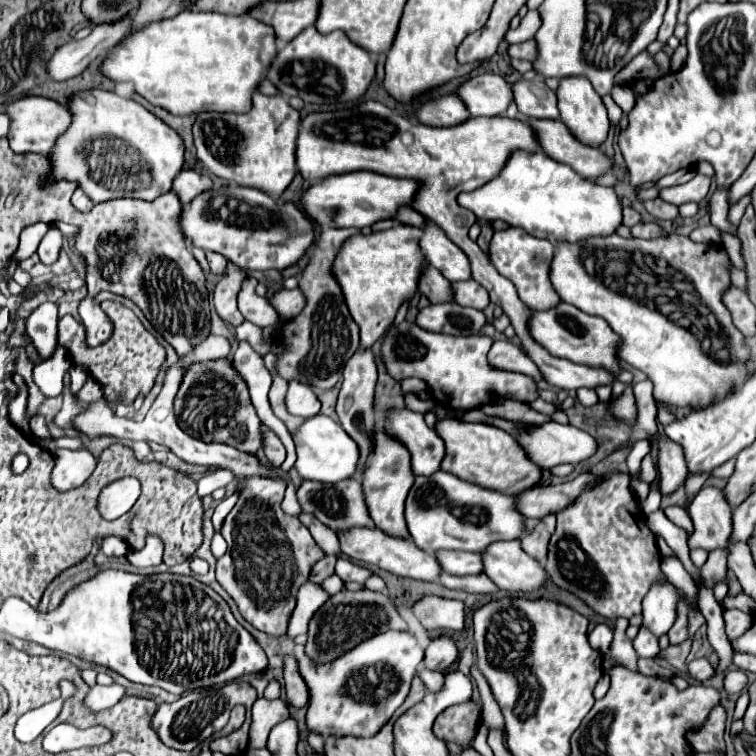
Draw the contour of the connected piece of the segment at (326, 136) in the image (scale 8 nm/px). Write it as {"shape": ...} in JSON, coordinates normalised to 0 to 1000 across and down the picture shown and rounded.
{"shape":[[[479,134],[466,144],[418,147],[397,157],[389,205],[392,224],[405,239],[421,239],[423,234],[434,234],[434,229],[463,229],[479,224],[513,234],[548,237],[553,242],[553,253],[542,266],[542,274],[566,287],[569,292],[577,292],[577,298],[582,298],[587,308],[616,335],[616,340],[622,343],[624,369],[632,372],[648,388],[648,398],[653,403],[661,403],[675,419],[683,443],[690,451],[690,459],[709,480],[720,501],[746,517],[810,509],[815,499],[804,488],[778,485],[757,480],[751,475],[730,472],[722,462],[714,462],[714,456],[709,456],[704,446],[698,446],[698,435],[693,435],[693,419],[698,419],[698,406],[688,398],[688,393],[683,393],[683,380],[669,366],[661,366],[651,356],[646,337],[627,319],[619,316],[619,303],[631,290],[624,287],[623,279],[603,270],[603,255],[630,250],[656,234],[656,229],[667,221],[667,213],[672,213],[680,197],[712,200],[712,187],[704,171],[690,160],[669,155],[622,155],[601,168],[545,165],[542,157],[500,134]]]}

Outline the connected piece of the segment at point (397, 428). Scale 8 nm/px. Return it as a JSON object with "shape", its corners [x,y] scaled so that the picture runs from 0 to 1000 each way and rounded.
{"shape":[[[513,541],[508,549],[508,567],[542,597],[548,628],[566,631],[582,620],[582,610],[587,607],[587,586],[579,573],[561,560],[558,546],[542,541]]]}

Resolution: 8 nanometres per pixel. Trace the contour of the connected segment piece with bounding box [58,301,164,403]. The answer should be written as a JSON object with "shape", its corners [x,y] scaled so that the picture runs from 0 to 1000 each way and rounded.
{"shape":[[[135,398],[132,406],[151,431],[147,447],[138,456],[116,462],[108,448],[108,430],[94,417],[86,417],[77,425],[77,454],[85,456],[101,478],[114,480],[119,496],[138,512],[138,525],[143,530],[175,533],[183,520],[196,520],[201,515],[212,483],[217,480],[217,459],[198,438],[190,435],[185,422],[169,406],[153,398]]]}

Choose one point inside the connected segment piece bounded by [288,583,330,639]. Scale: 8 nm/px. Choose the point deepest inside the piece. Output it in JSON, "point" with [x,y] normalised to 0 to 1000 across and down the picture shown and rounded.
{"point":[410,790]}

